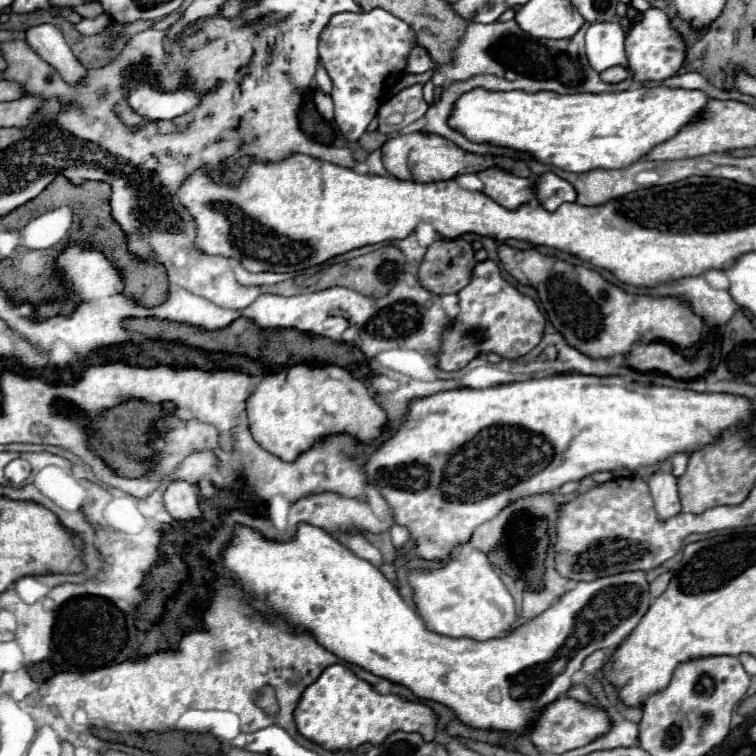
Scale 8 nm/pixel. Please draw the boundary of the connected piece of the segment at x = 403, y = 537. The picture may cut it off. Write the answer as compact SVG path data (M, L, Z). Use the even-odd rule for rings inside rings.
M395 524L395 526L391 526L391 542L393 542L393 546L399 550L399 552L403 552L401 550L401 546L409 540L409 530L405 528L405 526L399 526L399 524Z

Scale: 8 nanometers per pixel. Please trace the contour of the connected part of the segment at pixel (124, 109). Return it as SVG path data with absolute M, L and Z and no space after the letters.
M119 102L117 106L115 106L115 114L117 114L117 118L129 128L129 130L139 130L139 128L143 128L143 126L147 126L151 120L147 120L145 116L139 116L137 112L133 112L125 102Z

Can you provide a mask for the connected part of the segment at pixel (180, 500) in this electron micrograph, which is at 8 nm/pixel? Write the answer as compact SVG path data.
M171 480L163 494L165 508L175 520L191 520L201 518L199 510L199 490L197 486L185 480Z

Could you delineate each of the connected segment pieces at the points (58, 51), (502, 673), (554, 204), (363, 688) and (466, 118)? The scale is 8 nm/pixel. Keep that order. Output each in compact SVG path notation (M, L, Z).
M41 24L27 30L27 44L71 86L79 84L87 76L87 68L73 56L63 34L51 26Z
M235 524L231 540L221 550L221 566L239 582L245 602L263 620L285 620L297 634L313 632L317 642L337 654L343 662L361 666L375 676L407 686L415 696L437 700L449 706L457 720L475 730L497 730L509 734L529 734L543 714L543 708L565 696L571 688L571 678L581 670L581 662L599 648L617 646L639 624L651 606L649 584L645 574L617 574L579 582L575 590L561 596L551 608L533 620L523 622L503 638L485 642L467 638L445 638L429 632L419 614L397 594L393 584L371 562L355 556L337 538L323 528L299 524L297 532L287 542L267 540L251 526Z
M491 166L487 170L477 172L477 176L485 184L483 186L483 194L487 194L489 198L493 198L497 204L501 204L507 210L519 210L525 204L537 202L547 212L555 212L563 202L575 202L577 200L577 190L573 188L573 184L569 184L567 180L559 178L553 172L545 172L545 174L535 176L535 178L519 178L513 172L501 168L501 166Z
M345 664L329 666L299 698L293 712L297 730L307 740L329 752L355 752L365 742L381 746L395 732L417 732L425 742L437 734L437 714L421 702L409 702L397 694L379 694L371 684L357 678Z
M635 86L625 92L603 92L603 94L591 94L591 92L527 94L521 90L487 92L483 88L475 88L457 100L449 124L459 132L463 132L473 142L491 142L519 152L531 152L535 160L563 168L567 172L589 172L597 168L603 170L625 168L639 162L655 146L671 140L681 128L699 120L705 114L707 102L709 96L703 90L683 90L669 86Z

